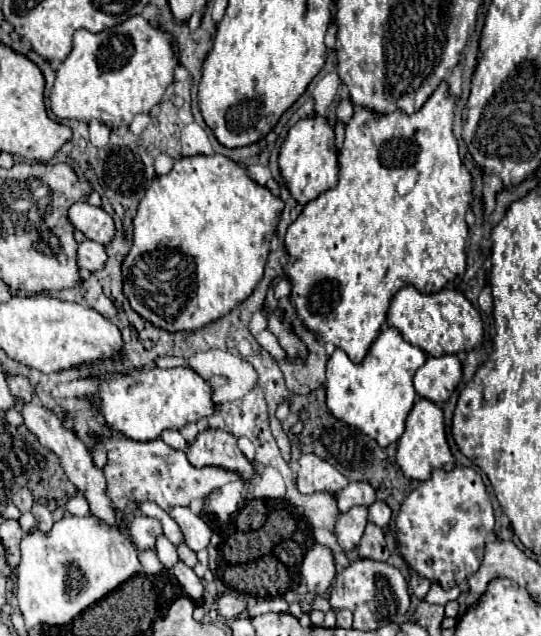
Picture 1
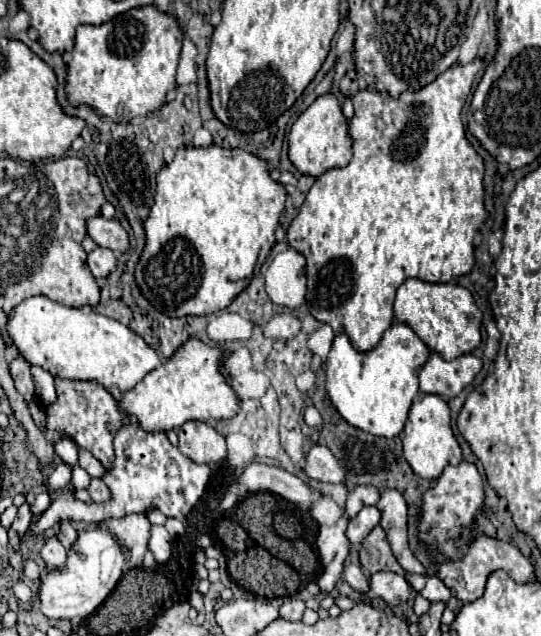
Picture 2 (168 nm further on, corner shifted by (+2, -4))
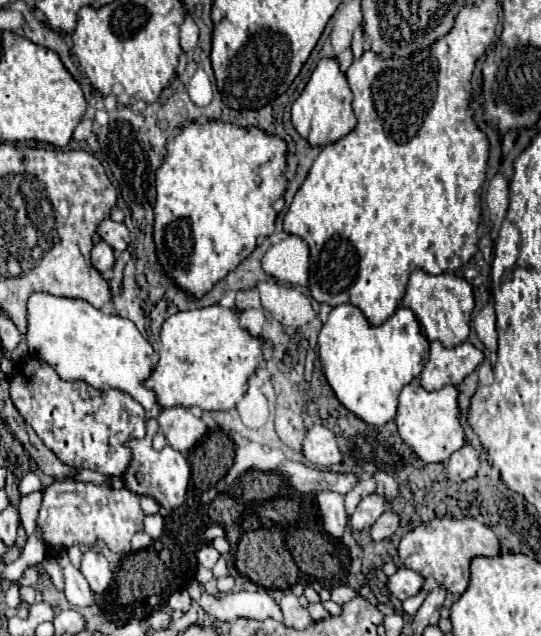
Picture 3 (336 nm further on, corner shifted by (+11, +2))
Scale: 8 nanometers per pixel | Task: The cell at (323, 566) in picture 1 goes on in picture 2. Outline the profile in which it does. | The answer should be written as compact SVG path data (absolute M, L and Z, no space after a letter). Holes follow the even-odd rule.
M341 516L333 526L321 526L319 538L317 538L317 552L321 558L323 572L317 578L317 584L323 592L331 592L339 580L339 574L343 570L343 562L349 554L349 540L345 536L349 518Z

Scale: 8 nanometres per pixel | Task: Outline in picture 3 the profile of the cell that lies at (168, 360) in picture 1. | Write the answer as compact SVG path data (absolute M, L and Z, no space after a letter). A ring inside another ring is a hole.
M34 292L28 298L26 342L30 356L48 362L62 380L82 380L98 390L116 388L134 396L146 410L156 406L152 390L142 386L154 368L154 350L128 318L104 314L84 300Z

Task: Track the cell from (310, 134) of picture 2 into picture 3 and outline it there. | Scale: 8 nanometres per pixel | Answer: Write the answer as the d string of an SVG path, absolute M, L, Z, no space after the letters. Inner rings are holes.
M334 58L320 60L306 88L292 104L292 118L290 118L292 126L310 146L324 146L330 142L338 142L356 126L356 116L352 112L350 102L352 102L352 92L348 88L346 76L338 68L338 62Z

